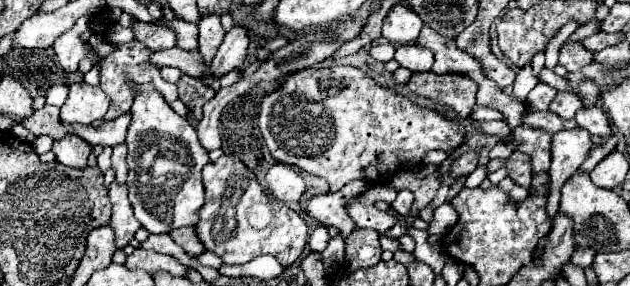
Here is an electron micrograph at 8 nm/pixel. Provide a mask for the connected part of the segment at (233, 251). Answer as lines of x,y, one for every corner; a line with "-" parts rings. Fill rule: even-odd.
222,155
218,161
212,161
204,167
202,177
206,187
206,205
200,211
196,233
208,251
222,257
228,265
242,265
258,255
274,255
284,267
288,267
302,255
308,241
308,225
288,205
278,207
274,223
268,229
256,231
248,225
248,207
256,201
262,201
266,193
260,187
254,171
250,171
238,157
-
222,183
226,183
226,217
222,217
-
222,229
226,229
226,233
222,233

